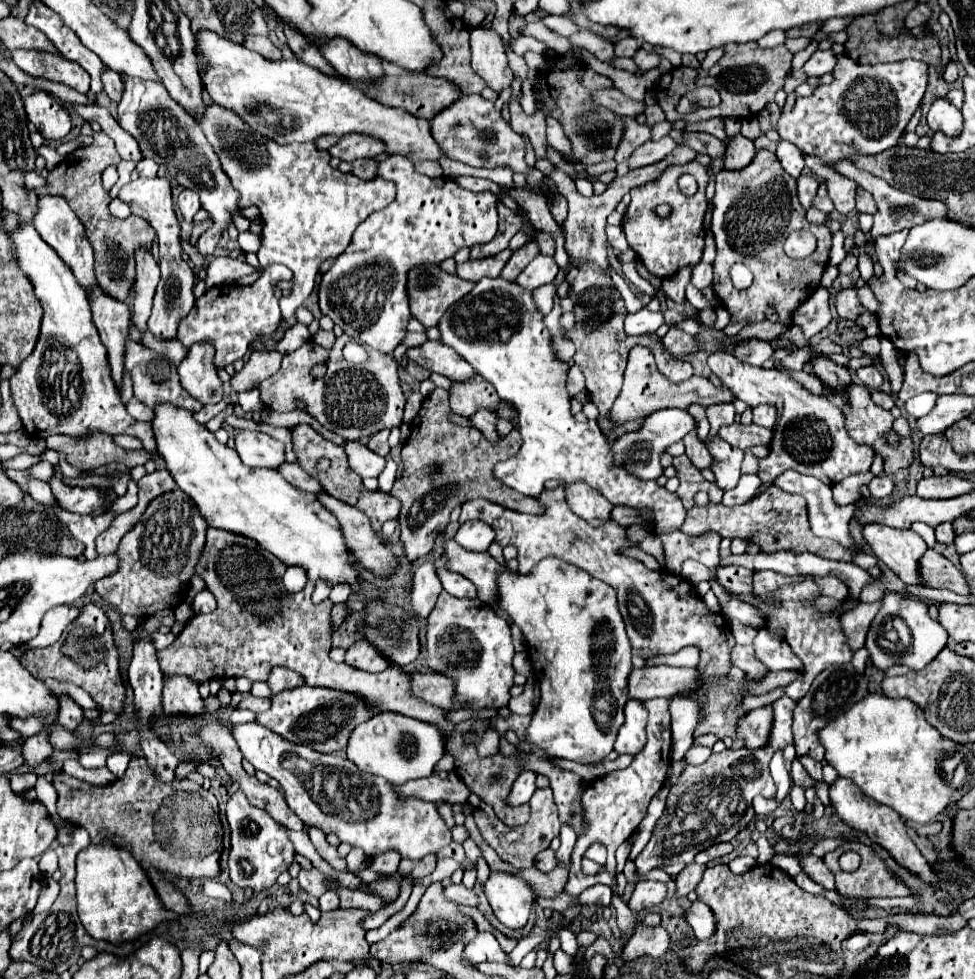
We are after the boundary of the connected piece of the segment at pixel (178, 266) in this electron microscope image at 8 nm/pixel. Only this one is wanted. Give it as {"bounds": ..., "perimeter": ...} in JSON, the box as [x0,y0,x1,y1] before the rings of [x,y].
{"bounds":[119,177,195,339],"perimeter":[[[137,177],[137,179],[133,179],[133,181],[129,181],[127,185],[121,187],[119,199],[125,201],[131,207],[133,215],[143,217],[157,231],[159,257],[161,257],[159,259],[161,281],[157,285],[157,293],[155,293],[155,301],[153,301],[153,311],[151,311],[147,327],[157,337],[171,339],[171,337],[175,337],[179,321],[183,317],[187,317],[187,313],[193,309],[193,303],[195,303],[195,297],[193,297],[193,279],[195,277],[193,277],[193,269],[181,259],[181,253],[183,253],[183,247],[181,247],[181,227],[179,227],[179,221],[175,217],[175,211],[173,211],[171,185],[169,185],[167,179],[161,179],[161,177],[153,177],[153,179]]]}

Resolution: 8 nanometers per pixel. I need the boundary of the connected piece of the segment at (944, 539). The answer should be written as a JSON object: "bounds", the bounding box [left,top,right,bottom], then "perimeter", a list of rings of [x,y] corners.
{"bounds":[935,523,955,545],"perimeter":[[[943,523],[943,525],[939,525],[939,527],[935,529],[935,537],[937,537],[937,541],[943,543],[943,545],[953,543],[955,533],[953,533],[953,529],[951,529],[951,523]]]}

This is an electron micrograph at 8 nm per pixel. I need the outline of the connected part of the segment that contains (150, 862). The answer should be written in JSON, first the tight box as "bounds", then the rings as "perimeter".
{"bounds":[53,757,221,879],"perimeter":[[[131,757],[121,779],[109,785],[91,785],[59,773],[53,779],[57,789],[57,813],[89,831],[91,843],[105,835],[115,837],[123,847],[131,847],[145,871],[155,869],[177,877],[215,879],[221,873],[221,819],[217,799],[209,791],[173,791],[171,783],[161,783],[147,769],[143,757]]]}

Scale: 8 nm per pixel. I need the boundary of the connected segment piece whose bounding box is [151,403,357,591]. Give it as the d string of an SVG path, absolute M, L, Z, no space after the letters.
M159 403L153 407L153 415L151 429L157 439L157 451L177 487L195 501L209 527L255 539L263 549L283 559L285 565L305 567L311 581L325 579L329 585L349 583L353 591L357 591L357 569L343 543L335 515L323 509L315 495L295 489L275 471L277 465L285 461L283 443L267 433L247 433L239 429L241 433L235 435L235 453L231 447L219 443L215 435L197 423L193 413L183 407Z

